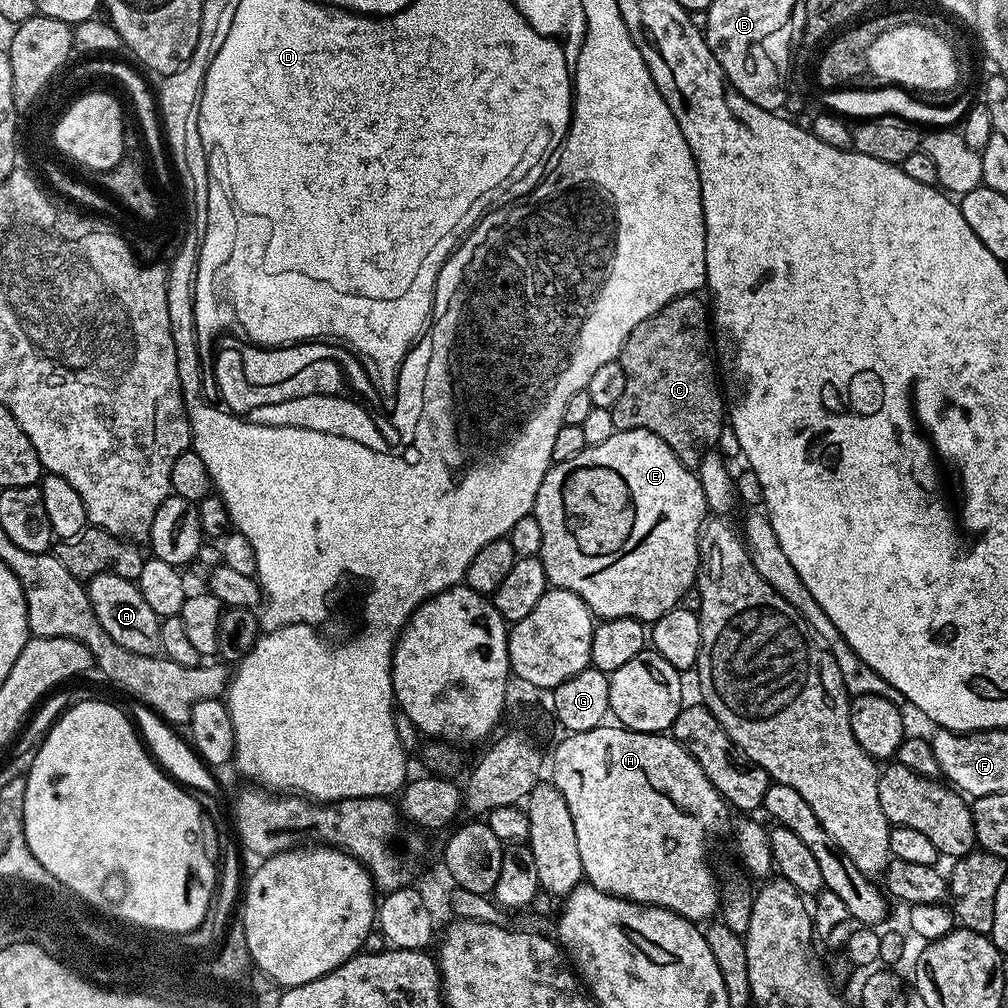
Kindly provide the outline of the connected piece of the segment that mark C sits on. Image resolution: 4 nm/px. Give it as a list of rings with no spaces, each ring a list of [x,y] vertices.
[[[699,295],[679,296],[678,299],[672,300],[664,309],[642,322],[628,336],[628,341],[624,343],[624,351],[620,353],[618,361],[625,371],[625,386],[623,387],[622,396],[618,398],[612,410],[614,418],[614,426],[617,432],[625,432],[626,430],[650,430],[650,434],[658,434],[658,438],[662,438],[662,442],[666,442],[666,446],[670,446],[670,450],[674,450],[674,454],[687,468],[693,470],[699,469],[702,458],[707,452],[713,451],[717,447],[716,443],[720,440],[720,435],[726,432],[726,397],[722,391],[721,381],[718,379],[718,364],[714,359],[714,336],[710,331],[710,308],[707,303],[700,301]]]

